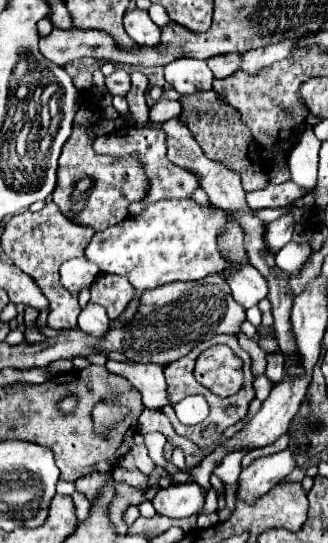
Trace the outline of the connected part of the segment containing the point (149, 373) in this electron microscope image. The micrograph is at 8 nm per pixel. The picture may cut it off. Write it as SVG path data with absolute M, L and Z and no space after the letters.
M107 360L105 368L113 374L125 376L143 396L145 408L159 410L167 400L167 384L163 376L163 366L159 364L123 364Z

